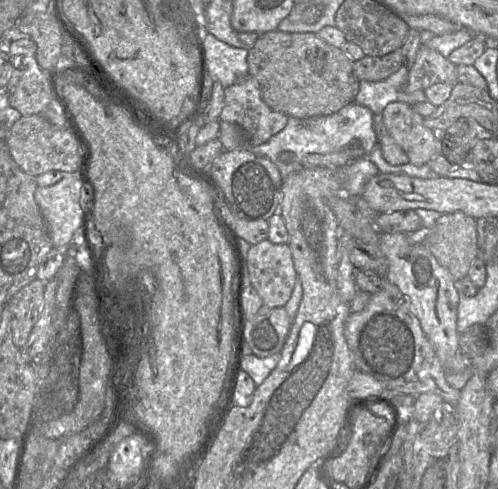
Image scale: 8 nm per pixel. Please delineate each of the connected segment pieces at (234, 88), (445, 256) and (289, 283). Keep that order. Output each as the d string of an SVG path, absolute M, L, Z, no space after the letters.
M248 75L224 89L224 107L219 121L239 125L249 136L249 145L260 145L285 128L288 116L273 111L262 99L257 80Z
M462 212L442 214L423 244L455 282L467 276L477 257L476 219Z
M268 239L251 245L247 256L247 268L251 285L262 299L263 305L269 308L284 307L298 280L289 245L274 244Z

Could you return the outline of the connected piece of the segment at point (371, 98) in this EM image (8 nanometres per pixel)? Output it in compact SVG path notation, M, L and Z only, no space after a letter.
M402 65L387 79L378 82L360 81L355 103L369 108L374 115L381 115L391 102L404 102L411 106L426 98L422 90L406 93L409 68Z

